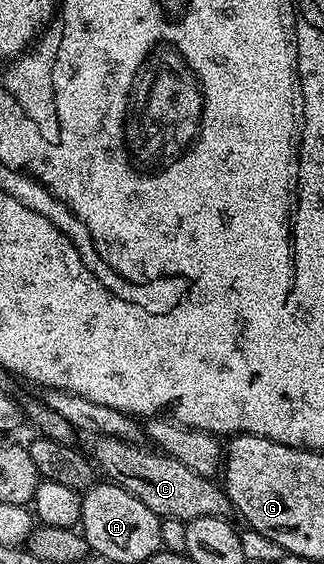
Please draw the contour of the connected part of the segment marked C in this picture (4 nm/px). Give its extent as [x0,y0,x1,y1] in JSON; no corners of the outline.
[90,436,233,522]

